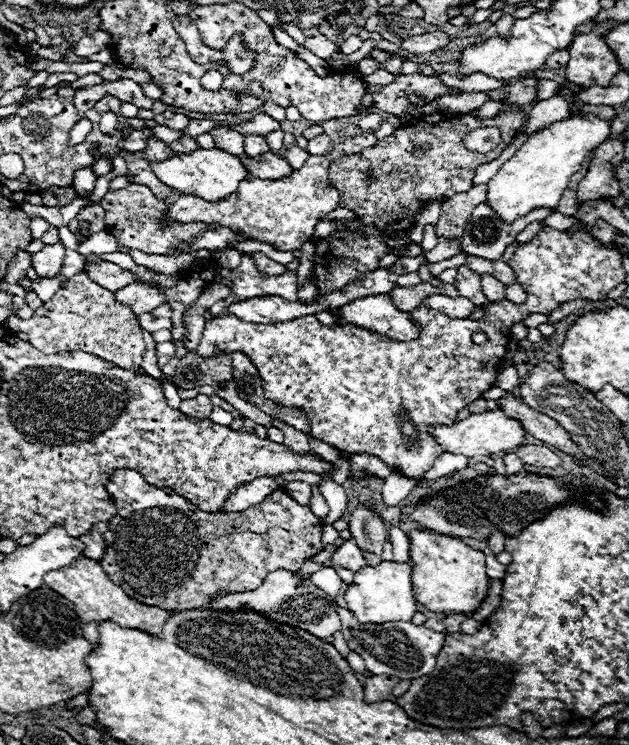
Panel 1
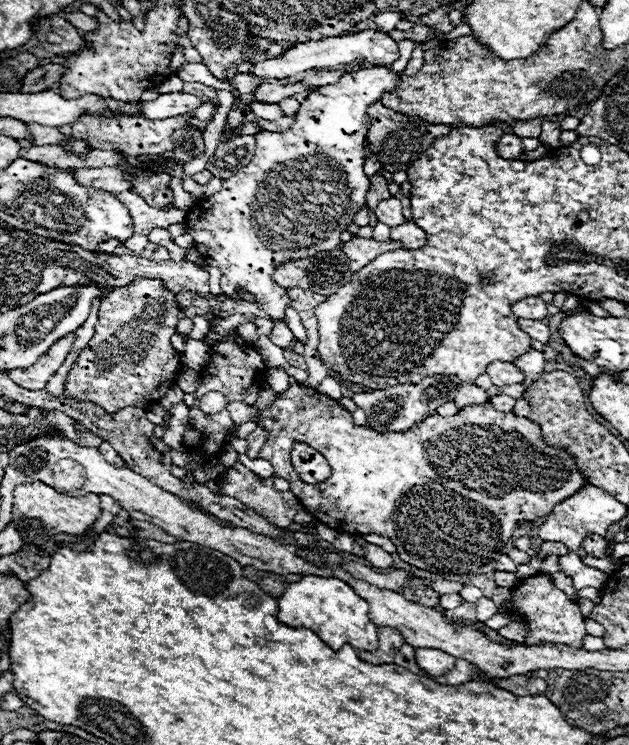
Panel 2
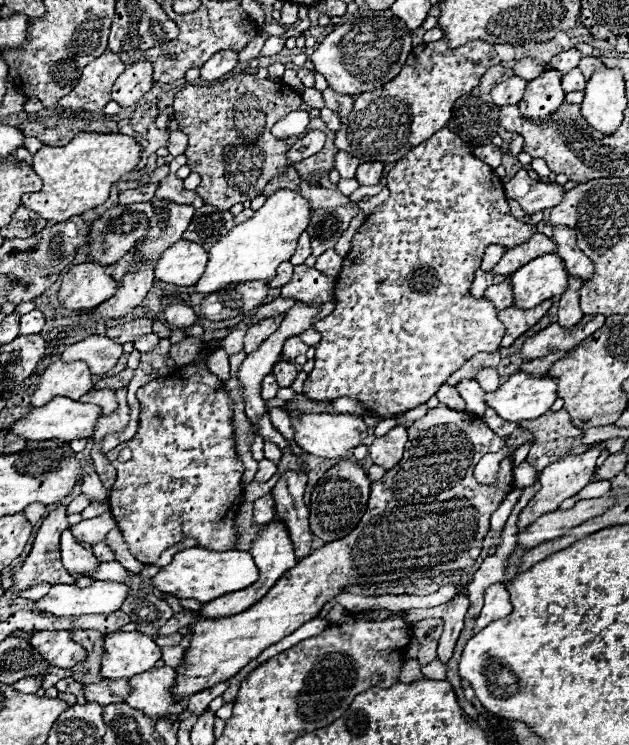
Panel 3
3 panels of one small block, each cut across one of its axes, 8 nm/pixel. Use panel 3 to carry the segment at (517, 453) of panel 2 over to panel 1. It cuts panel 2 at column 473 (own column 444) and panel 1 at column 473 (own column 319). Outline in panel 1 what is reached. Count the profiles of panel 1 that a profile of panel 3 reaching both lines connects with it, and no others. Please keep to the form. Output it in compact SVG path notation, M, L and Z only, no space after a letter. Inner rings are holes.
M414 530L408 534L408 538L410 538L410 560L414 562L412 572L414 598L426 610L436 614L476 612L480 604L486 600L490 588L490 578L486 576L486 556L480 550L466 546L460 538L436 532Z

